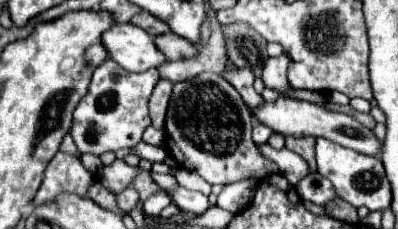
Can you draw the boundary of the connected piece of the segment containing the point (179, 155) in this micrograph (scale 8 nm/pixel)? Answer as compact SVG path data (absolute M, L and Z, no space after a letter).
M203 72L173 86L165 122L165 146L179 166L197 172L209 184L231 184L243 178L263 179L279 172L251 140L251 112L241 94L221 76Z

